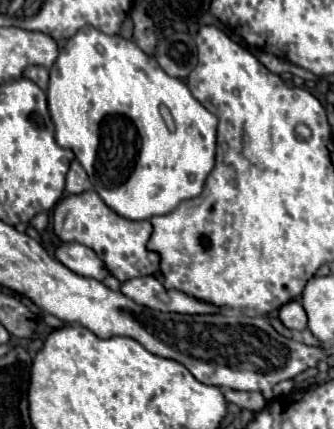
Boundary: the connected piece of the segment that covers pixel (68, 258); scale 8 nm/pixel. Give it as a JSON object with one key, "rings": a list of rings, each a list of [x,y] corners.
{"rings":[[[73,241],[73,243],[55,245],[55,257],[77,275],[91,277],[97,281],[103,281],[107,277],[107,271],[103,269],[103,263],[95,255],[95,251],[81,243]]]}

